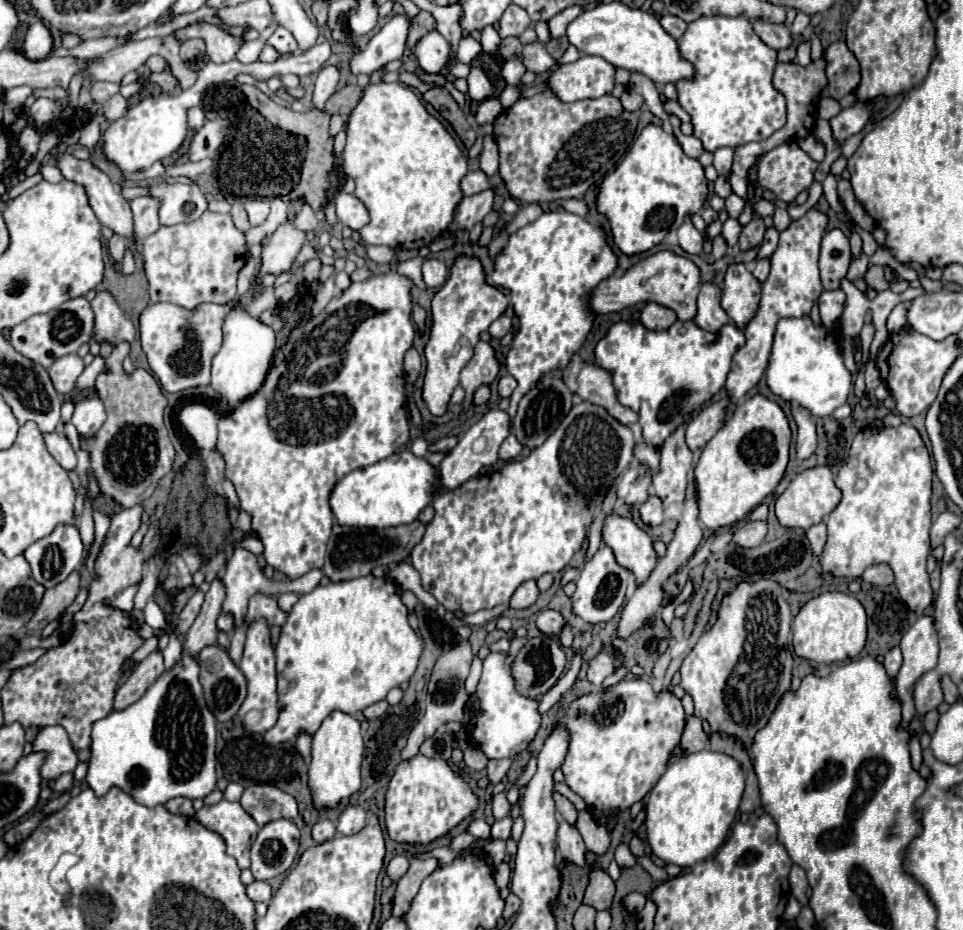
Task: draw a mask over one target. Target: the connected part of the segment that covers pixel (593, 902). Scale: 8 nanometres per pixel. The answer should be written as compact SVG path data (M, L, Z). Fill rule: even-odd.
M592 869L584 903L594 907L596 911L602 911L602 909L610 909L612 899L614 899L614 881L604 871Z

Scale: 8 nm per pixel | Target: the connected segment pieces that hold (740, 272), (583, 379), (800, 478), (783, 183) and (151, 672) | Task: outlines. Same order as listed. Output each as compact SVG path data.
M744 265L728 267L722 289L722 309L738 329L744 329L748 321L756 315L760 291L762 287L758 279Z
M586 363L582 367L582 371L578 373L578 389L576 389L576 393L584 401L590 401L594 405L602 405L614 419L618 419L624 425L638 423L638 415L632 409L622 407L618 403L616 391L612 387L610 373L600 369L594 363Z
M812 467L798 473L788 485L788 489L778 497L776 515L778 515L778 521L786 527L810 529L812 525L820 523L828 513L832 513L840 503L840 499L842 499L842 491L834 485L832 471L828 467Z
M788 141L762 157L758 183L762 189L772 191L776 199L788 203L812 185L816 169L818 163L810 159L808 153L804 153L794 141Z
M152 651L144 661L138 663L138 667L130 675L130 679L116 691L114 711L126 709L128 705L136 703L162 673L164 673L162 653L160 651Z

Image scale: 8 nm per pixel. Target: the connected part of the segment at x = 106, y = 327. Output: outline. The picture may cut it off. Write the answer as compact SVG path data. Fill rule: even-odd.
M102 291L92 301L92 311L96 315L94 323L94 339L96 343L110 343L116 347L122 341L132 343L136 337L136 329L132 321L126 319L124 311L118 307L114 297L108 291Z

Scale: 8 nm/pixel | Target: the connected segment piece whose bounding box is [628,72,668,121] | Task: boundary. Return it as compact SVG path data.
M633 72L628 84L629 88L636 91L644 99L644 105L655 116L663 121L668 120L668 114L665 113L660 100L660 92L656 85L642 73Z

